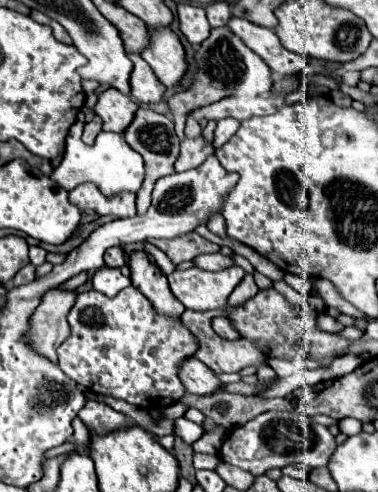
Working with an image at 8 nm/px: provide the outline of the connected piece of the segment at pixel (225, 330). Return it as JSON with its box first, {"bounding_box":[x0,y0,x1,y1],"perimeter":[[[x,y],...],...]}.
{"bounding_box":[213,317,239,341],"perimeter":[[[217,317],[217,319],[213,319],[213,331],[215,331],[219,337],[223,337],[223,339],[229,339],[229,341],[235,341],[235,339],[239,339],[239,333],[233,329],[231,321],[229,321],[229,319],[223,319],[223,317]]]}

